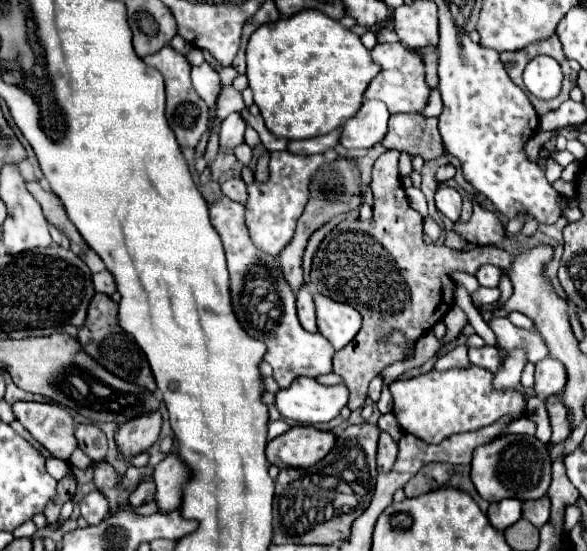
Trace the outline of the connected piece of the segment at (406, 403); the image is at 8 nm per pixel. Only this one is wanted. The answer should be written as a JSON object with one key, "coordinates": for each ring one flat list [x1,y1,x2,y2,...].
{"coordinates":[[475,364,469,368,449,368,443,372,431,370,409,380,395,380,389,390,393,394,393,414,397,416,401,428,427,444,439,444,459,432,479,430,497,422,501,416,521,418,527,408,521,394,515,390,493,388,493,374]]}

